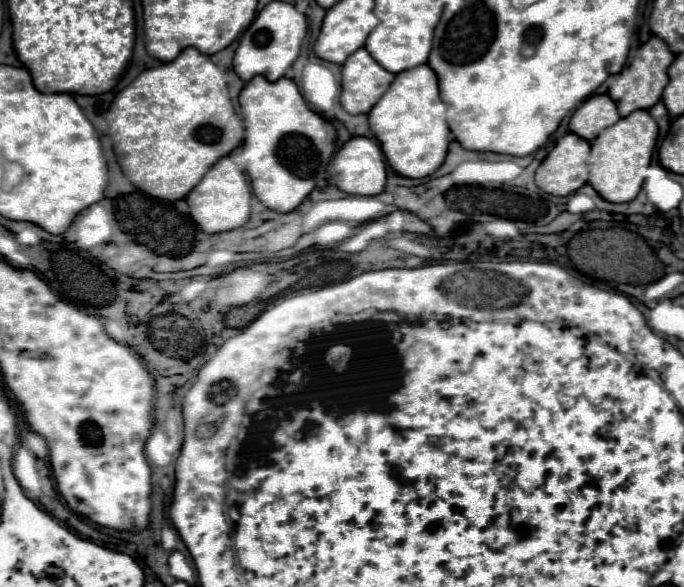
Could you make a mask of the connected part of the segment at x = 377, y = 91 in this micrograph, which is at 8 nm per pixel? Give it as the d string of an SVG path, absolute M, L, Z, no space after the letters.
M362 47L342 65L342 107L352 113L368 113L374 103L386 93L394 75L378 65Z

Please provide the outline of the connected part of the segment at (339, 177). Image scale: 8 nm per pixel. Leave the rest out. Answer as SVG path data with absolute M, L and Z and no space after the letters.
M352 137L334 155L330 165L330 183L348 195L378 195L386 185L386 161L376 139Z

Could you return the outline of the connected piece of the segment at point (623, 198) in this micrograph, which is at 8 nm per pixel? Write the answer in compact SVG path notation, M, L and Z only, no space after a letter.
M634 111L628 117L622 117L618 123L614 123L614 127L606 127L606 131L602 131L598 135L598 139L592 141L596 159L590 165L588 183L600 193L602 199L606 199L610 203L632 201L642 187L644 169L650 165L656 139L658 139L658 125L650 117L648 111Z

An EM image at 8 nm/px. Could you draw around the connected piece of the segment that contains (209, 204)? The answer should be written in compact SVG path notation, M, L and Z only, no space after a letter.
M222 157L218 159L218 163L210 167L210 171L202 177L202 181L188 193L186 201L192 219L204 233L222 233L222 231L238 229L248 221L250 197L252 193L246 175L232 163L230 157Z

